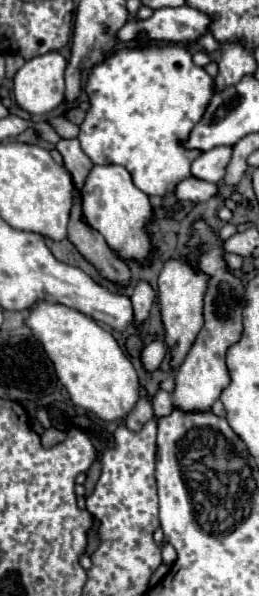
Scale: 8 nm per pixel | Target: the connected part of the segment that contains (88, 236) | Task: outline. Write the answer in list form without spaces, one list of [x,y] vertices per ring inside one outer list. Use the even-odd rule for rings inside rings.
[[[73,188],[73,208],[71,208],[71,218],[69,218],[69,230],[67,238],[75,244],[75,248],[91,262],[97,266],[97,270],[119,284],[127,284],[129,280],[129,268],[125,262],[113,256],[111,248],[107,246],[105,238],[93,230],[87,222],[83,222],[83,212],[81,212],[81,194],[77,188]]]

